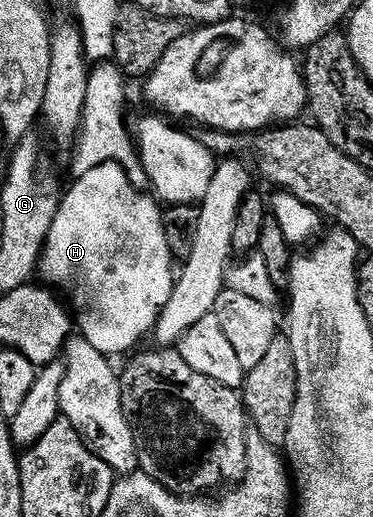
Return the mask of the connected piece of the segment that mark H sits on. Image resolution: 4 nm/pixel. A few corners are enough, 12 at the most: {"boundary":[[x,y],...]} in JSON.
{"boundary":[[116,161],[61,193],[38,276],[114,355],[176,274],[164,210]]}

